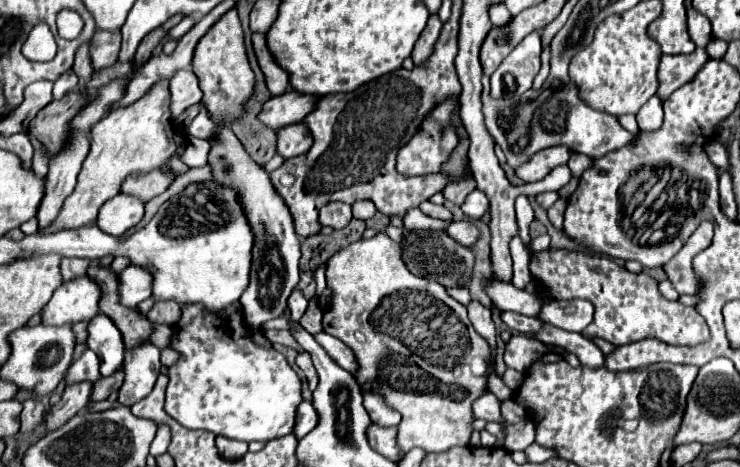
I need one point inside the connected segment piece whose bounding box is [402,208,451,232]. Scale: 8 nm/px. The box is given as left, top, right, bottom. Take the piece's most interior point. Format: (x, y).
(414, 220)

